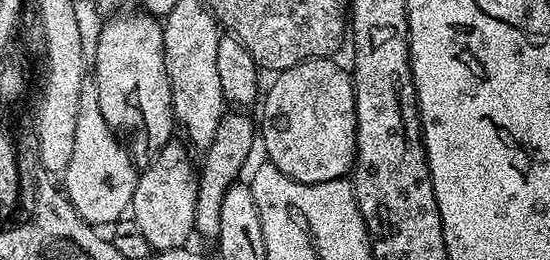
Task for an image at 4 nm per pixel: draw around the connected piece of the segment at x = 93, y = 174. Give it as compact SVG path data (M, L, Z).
M95 78L82 81L82 97L78 101L78 122L74 129L74 153L70 153L70 165L62 172L62 190L74 209L85 221L93 225L112 225L125 218L132 206L138 178L129 148L115 139L114 128L102 117L102 105L98 105L98 89Z

